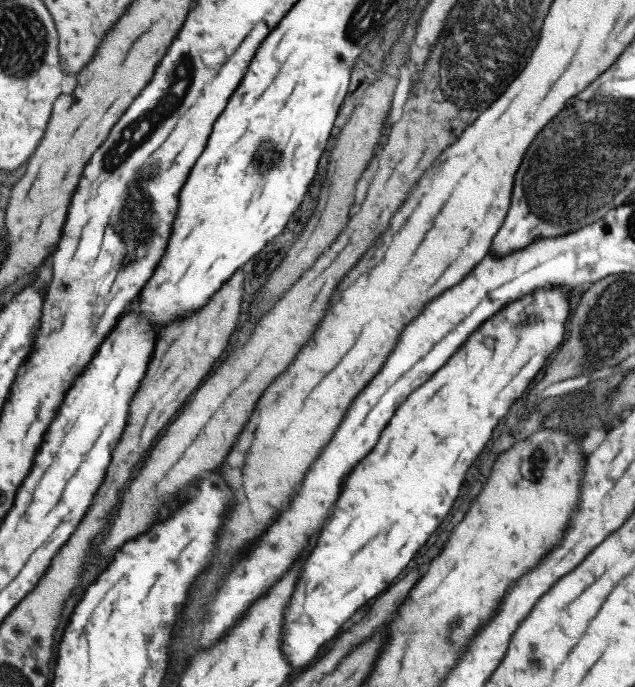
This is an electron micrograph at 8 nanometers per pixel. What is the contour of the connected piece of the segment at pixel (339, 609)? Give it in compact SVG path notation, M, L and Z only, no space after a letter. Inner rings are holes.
M545 287L503 306L493 318L485 320L485 324L495 326L477 326L461 348L394 410L373 448L359 460L343 482L335 510L325 519L321 542L317 536L317 544L305 560L305 572L301 572L301 578L293 589L293 598L289 598L284 608L281 646L293 670L303 670L315 658L319 648L337 634L341 622L353 616L355 608L385 590L447 516L459 494L465 470L491 438L497 422L527 390L533 376L563 340L569 298L571 296L561 287Z

